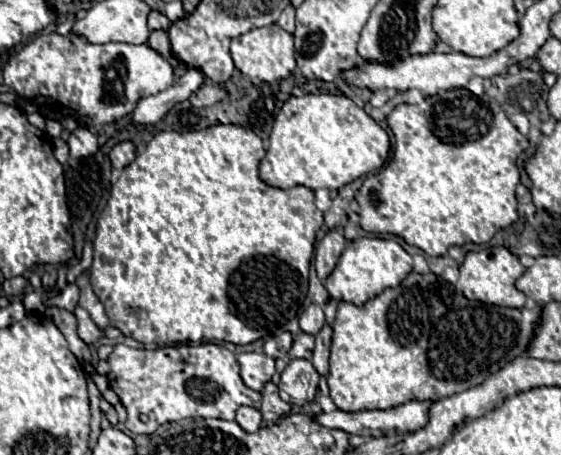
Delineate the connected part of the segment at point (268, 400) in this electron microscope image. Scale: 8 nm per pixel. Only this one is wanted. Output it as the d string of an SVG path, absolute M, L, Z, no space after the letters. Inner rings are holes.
M267 382L267 386L261 390L261 394L263 394L263 406L261 406L263 420L275 422L281 416L289 414L291 406L279 398L279 390L277 390L277 386L273 382Z

